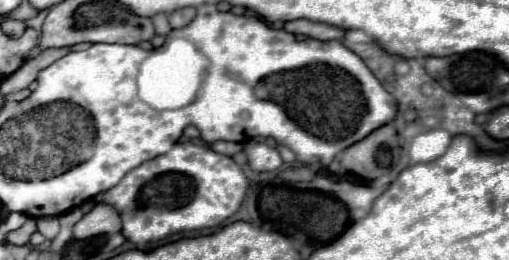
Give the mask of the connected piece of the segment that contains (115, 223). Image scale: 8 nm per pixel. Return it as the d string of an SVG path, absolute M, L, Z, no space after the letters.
M101 202L75 224L73 238L85 240L97 234L111 234L111 232L121 232L121 216L113 206Z

